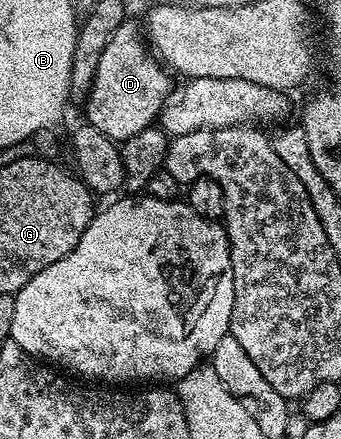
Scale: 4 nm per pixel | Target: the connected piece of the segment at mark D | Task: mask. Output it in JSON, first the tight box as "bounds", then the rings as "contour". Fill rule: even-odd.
{"bounds":[85,18,173,142],"contour":[[[127,18],[117,26],[101,54],[96,76],[85,99],[86,123],[116,142],[133,138],[133,134],[141,134],[141,130],[152,127],[173,91],[172,73],[152,55],[141,35],[140,25],[138,28],[135,24],[134,19]]]}

